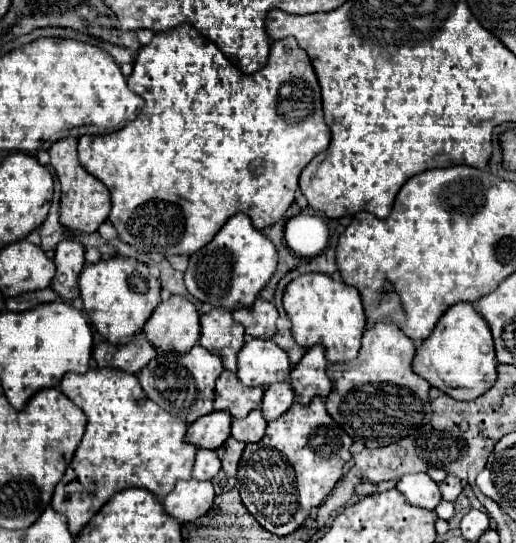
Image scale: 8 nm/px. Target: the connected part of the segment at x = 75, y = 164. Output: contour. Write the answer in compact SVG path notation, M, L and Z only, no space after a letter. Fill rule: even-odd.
M61 138L49 148L51 154L51 166L57 172L57 178L61 182L61 224L71 230L81 232L97 232L99 224L109 218L111 212L111 194L107 186L97 180L93 174L89 174L77 160L77 140L75 138Z

